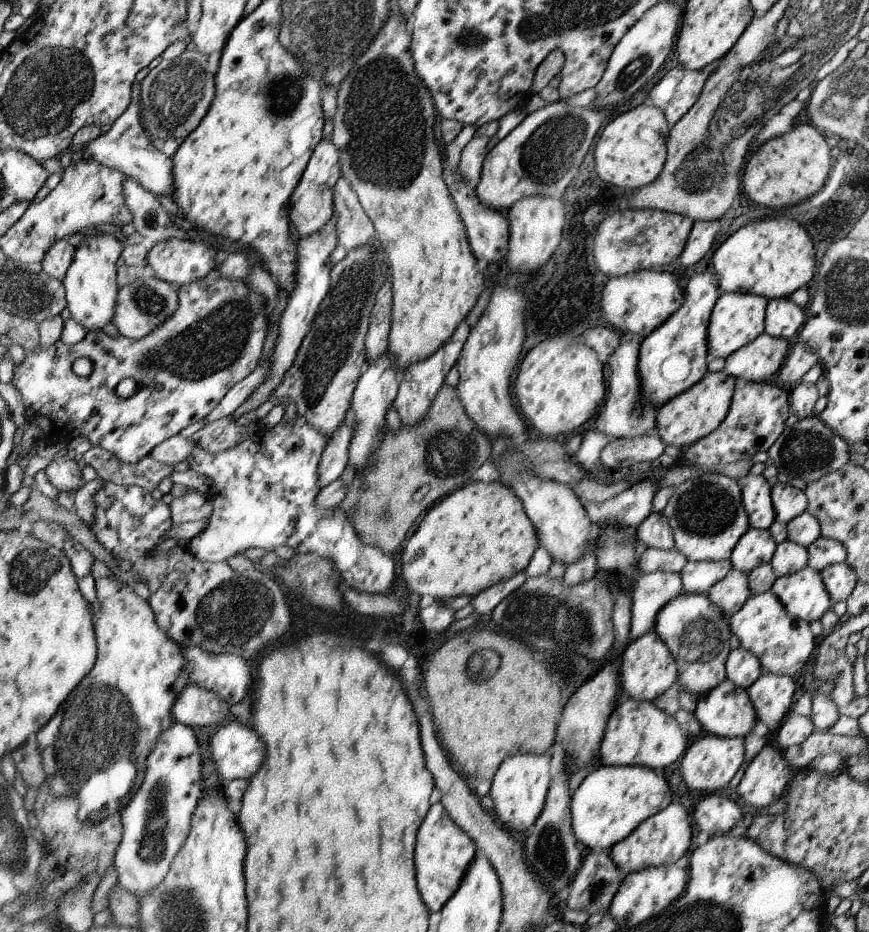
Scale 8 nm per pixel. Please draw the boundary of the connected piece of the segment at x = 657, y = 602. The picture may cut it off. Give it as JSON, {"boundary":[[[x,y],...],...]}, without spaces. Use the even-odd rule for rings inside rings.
{"boundary":[[[652,571],[632,582],[630,638],[654,631],[656,616],[672,598],[683,594],[681,573]]]}

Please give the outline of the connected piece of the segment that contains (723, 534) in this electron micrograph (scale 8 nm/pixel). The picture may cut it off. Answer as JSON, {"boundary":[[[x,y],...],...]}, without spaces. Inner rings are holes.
{"boundary":[[[718,472],[704,473],[695,480],[686,479],[683,484],[676,486],[674,495],[668,501],[662,514],[668,518],[675,540],[675,548],[678,549],[688,561],[726,561],[731,558],[734,548],[740,538],[749,530],[749,519],[741,498],[739,482],[725,477]]]}

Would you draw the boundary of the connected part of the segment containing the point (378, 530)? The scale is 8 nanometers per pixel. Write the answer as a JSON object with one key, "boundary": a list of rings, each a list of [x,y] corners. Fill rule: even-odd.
{"boundary":[[[444,382],[424,422],[410,428],[404,428],[402,424],[398,432],[384,430],[384,442],[380,450],[374,454],[366,470],[356,472],[344,500],[339,504],[340,510],[351,519],[352,526],[355,526],[366,546],[378,546],[388,554],[395,554],[406,538],[408,530],[414,526],[418,517],[422,516],[422,512],[426,512],[447,494],[470,483],[476,470],[492,457],[490,452],[491,439],[486,438],[480,430],[476,430],[474,422],[468,418],[464,410],[457,388],[452,388]]]}

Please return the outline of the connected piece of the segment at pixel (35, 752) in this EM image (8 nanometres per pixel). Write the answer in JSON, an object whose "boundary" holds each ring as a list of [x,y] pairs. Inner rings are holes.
{"boundary":[[[32,734],[26,740],[26,744],[20,746],[11,756],[14,759],[17,771],[20,772],[22,782],[28,788],[41,788],[42,782],[46,780],[46,774],[42,769],[37,736]]]}

